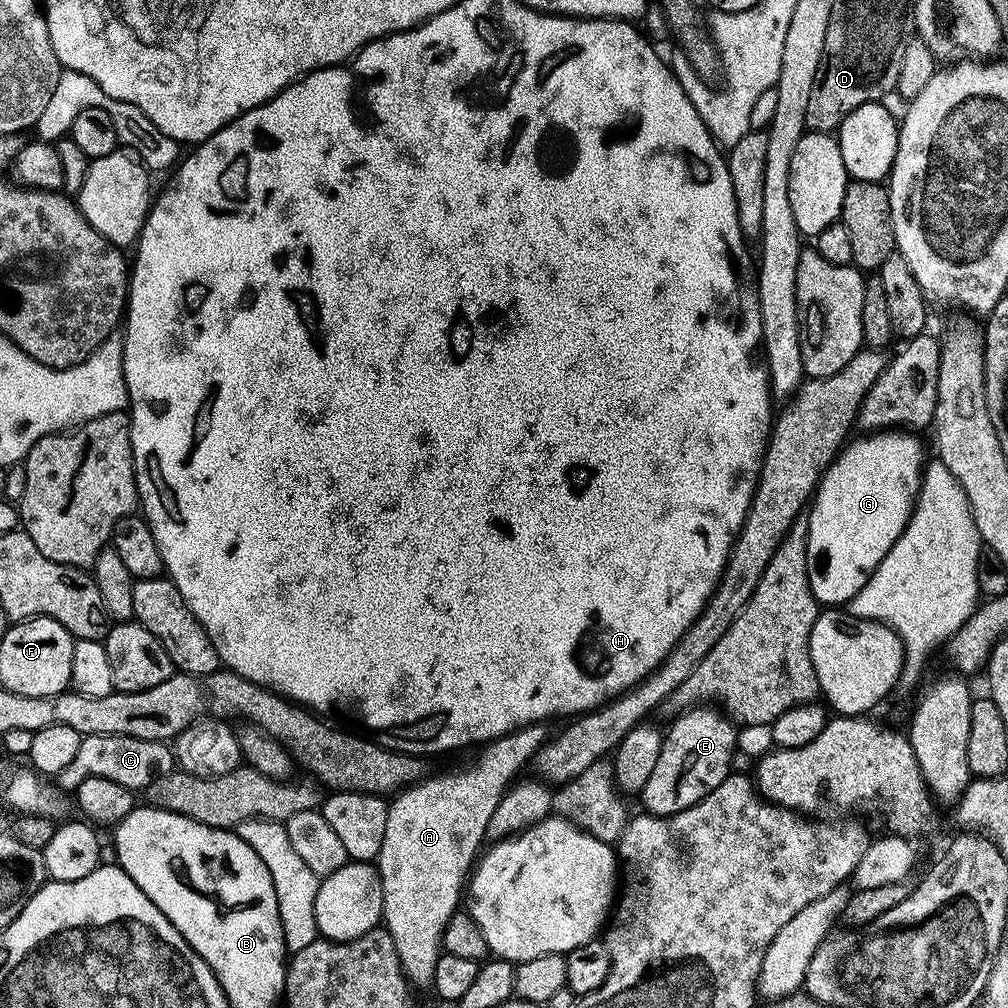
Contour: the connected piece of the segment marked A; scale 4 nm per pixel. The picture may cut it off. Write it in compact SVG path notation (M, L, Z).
M543 723L527 724L517 732L499 736L498 739L483 745L477 751L480 753L469 764L464 764L453 772L429 775L419 784L404 789L389 803L386 835L382 837L382 850L374 861L382 882L382 924L388 929L390 938L394 938L394 950L398 950L398 958L413 985L431 985L434 966L442 955L444 931L450 918L461 907L466 881L481 851L480 843L488 836L487 823L493 817L494 810L497 810L505 792L520 776L518 774L523 770L524 764L526 768L536 751L544 747L549 739L550 732L544 728L547 727Z

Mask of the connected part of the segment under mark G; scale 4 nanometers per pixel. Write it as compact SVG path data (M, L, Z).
M880 430L875 434L864 434L861 440L853 439L845 443L839 449L838 455L824 475L820 477L820 485L816 488L816 495L811 501L810 507L806 512L808 522L808 577L810 578L810 590L814 594L816 603L821 606L844 606L849 600L854 599L866 586L866 582L871 578L873 570L882 562L882 558L894 546L894 542L904 533L904 528L908 525L908 519L912 516L912 510L916 506L916 498L920 494L920 478L924 474L926 467L926 455L924 448L920 445L919 435L913 434L908 430Z

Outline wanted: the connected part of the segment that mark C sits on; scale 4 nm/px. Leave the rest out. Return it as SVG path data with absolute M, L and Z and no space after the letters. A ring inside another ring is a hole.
M85 736L78 746L78 754L74 754L74 762L54 777L54 784L61 793L72 794L86 778L110 778L110 782L118 782L118 786L147 790L150 782L170 774L176 767L173 749L165 741L129 736Z

